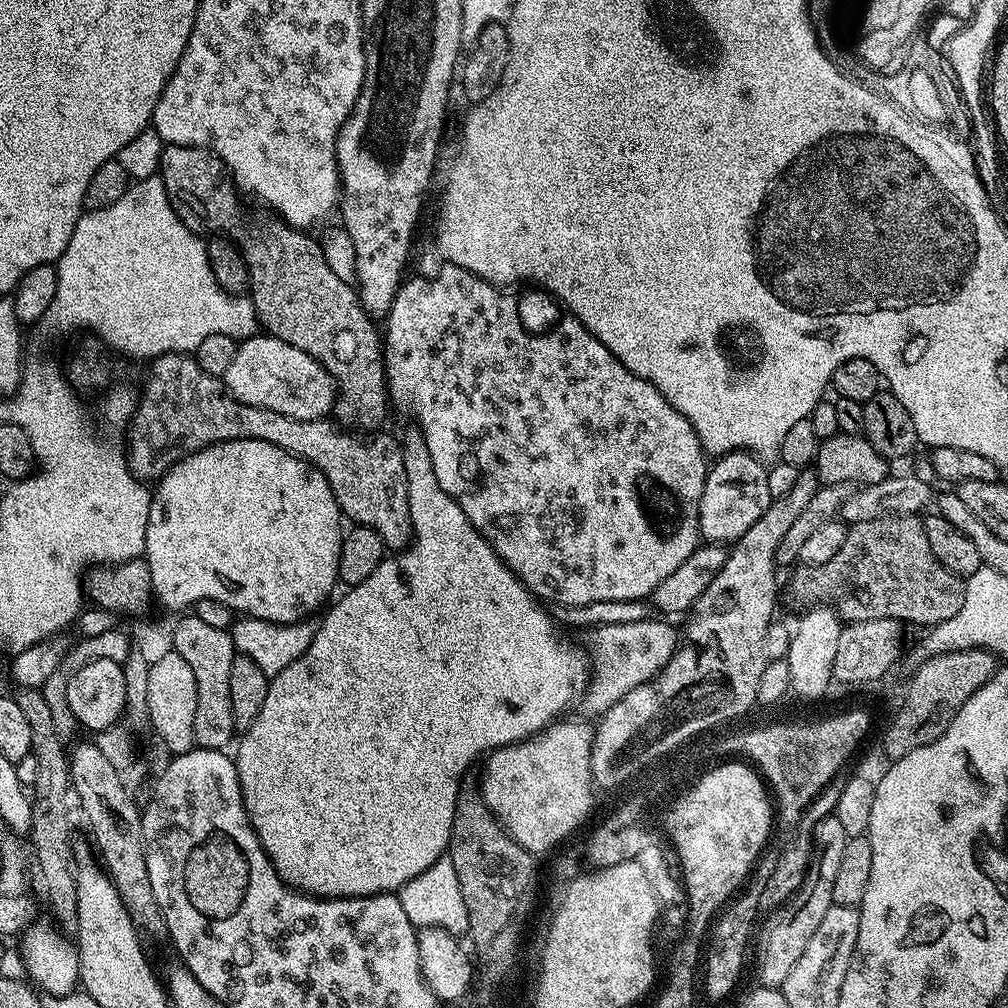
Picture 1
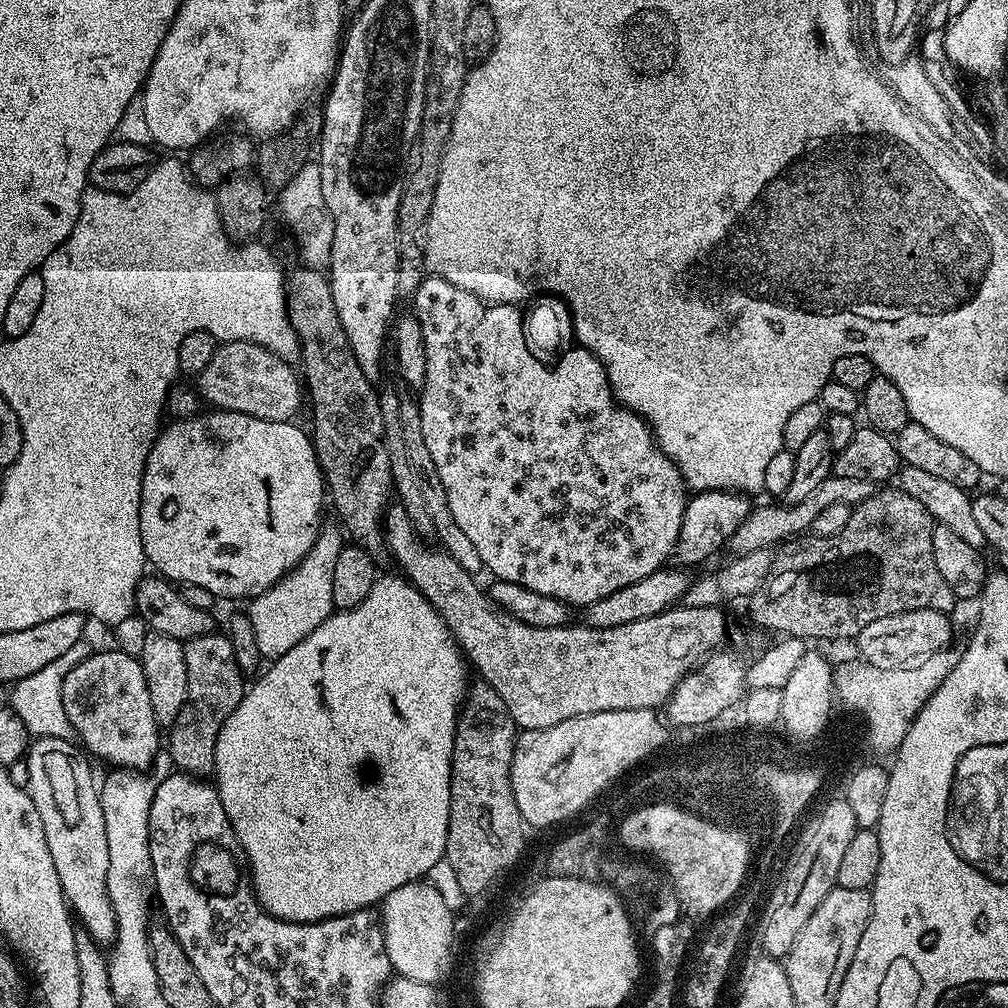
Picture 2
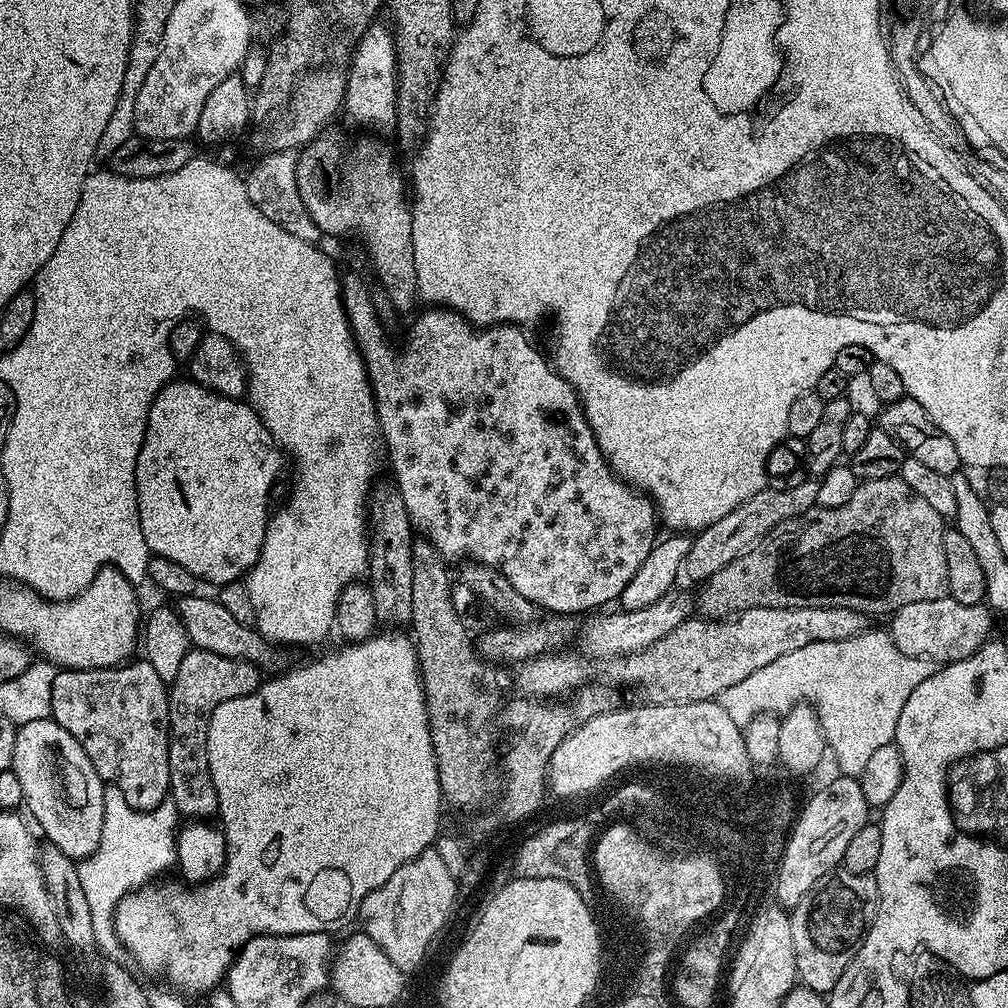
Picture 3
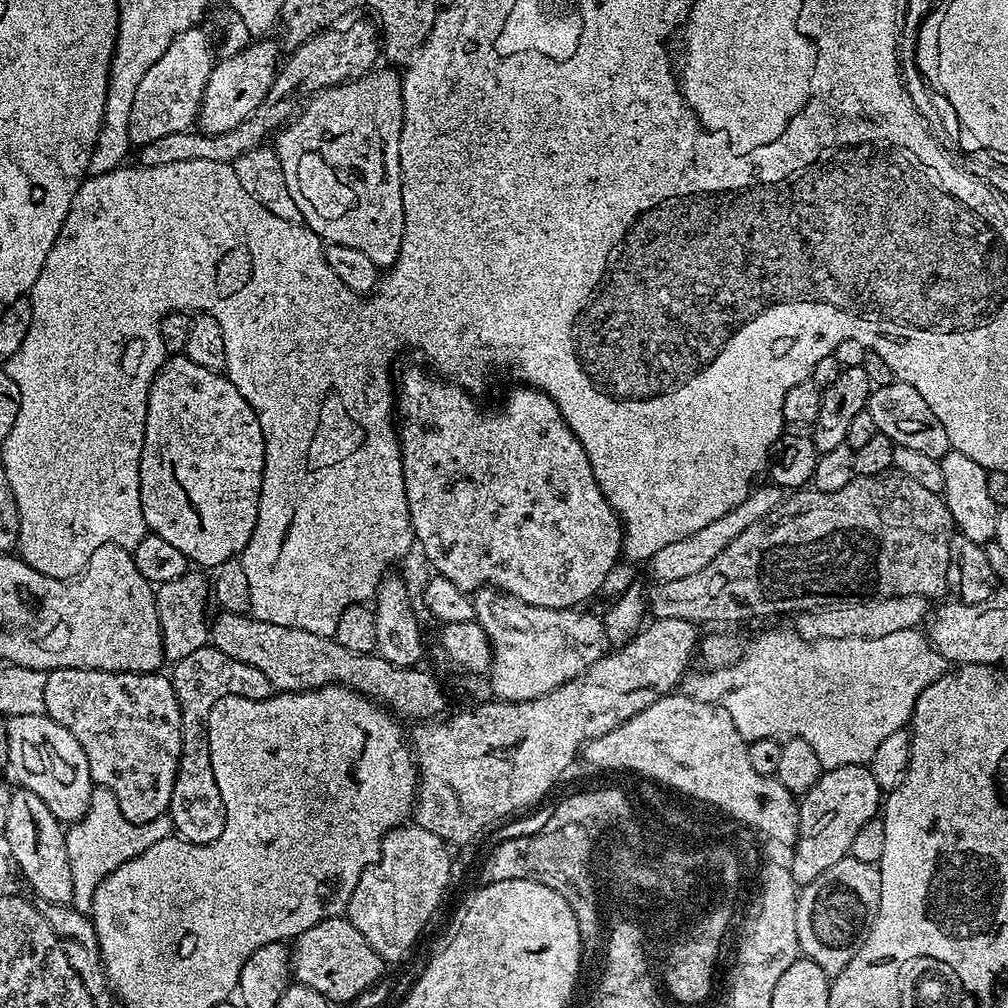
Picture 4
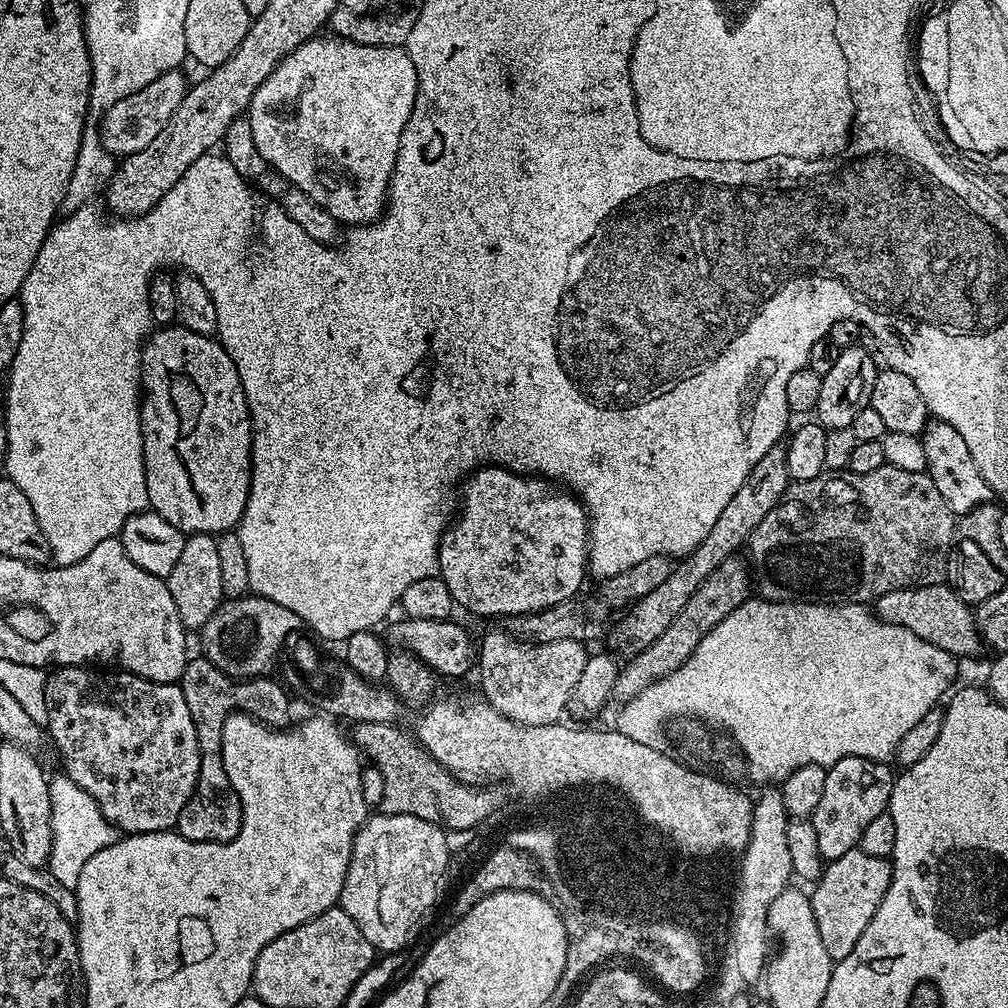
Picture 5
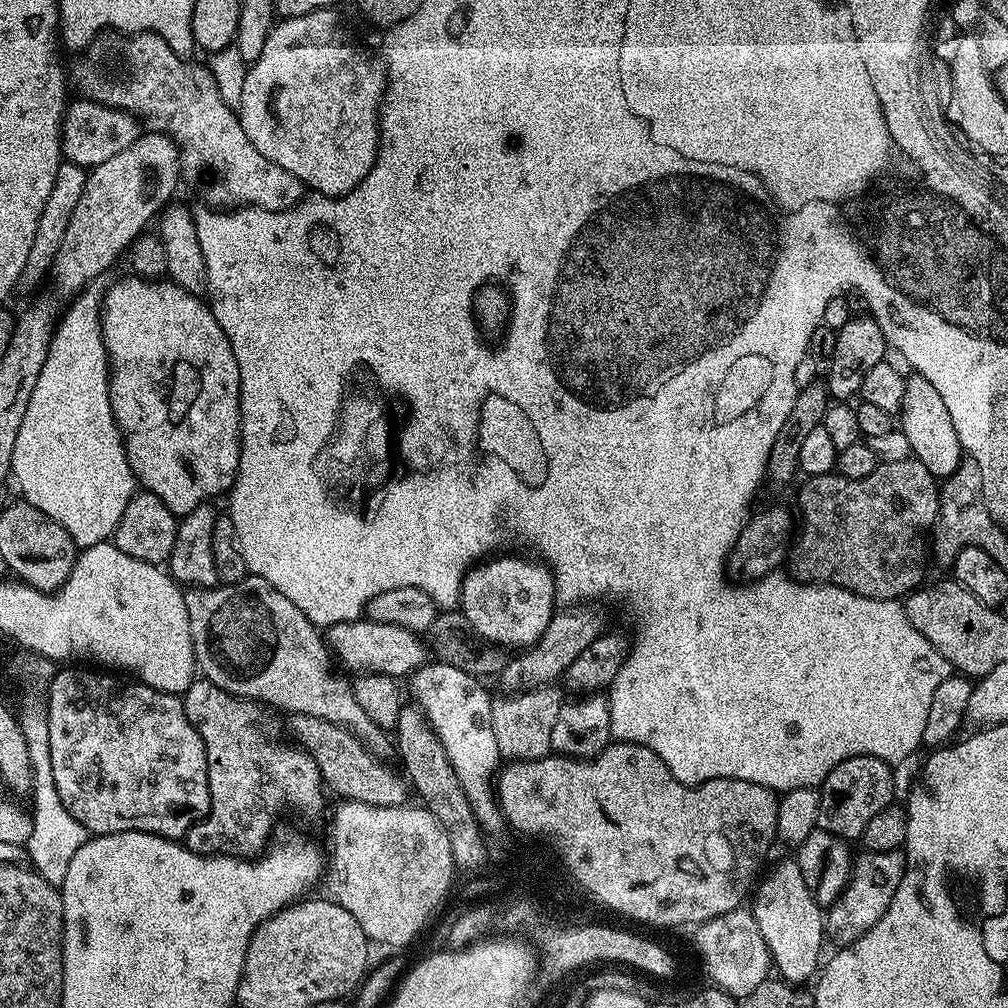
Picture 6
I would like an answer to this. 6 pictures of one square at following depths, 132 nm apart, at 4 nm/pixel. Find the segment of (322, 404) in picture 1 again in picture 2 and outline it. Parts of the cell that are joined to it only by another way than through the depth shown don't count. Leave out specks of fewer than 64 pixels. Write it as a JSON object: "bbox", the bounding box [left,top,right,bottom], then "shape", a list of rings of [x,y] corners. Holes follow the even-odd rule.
{"bbox":[194,340,302,420],"shape":[[[226,340],[217,343],[214,358],[210,358],[206,370],[202,370],[200,375],[195,377],[194,384],[201,401],[213,409],[250,414],[254,418],[266,418],[267,420],[292,420],[295,412],[300,408],[300,400],[302,404],[302,380],[297,369],[295,372],[292,367],[289,361],[278,358],[262,346],[245,340]]]}

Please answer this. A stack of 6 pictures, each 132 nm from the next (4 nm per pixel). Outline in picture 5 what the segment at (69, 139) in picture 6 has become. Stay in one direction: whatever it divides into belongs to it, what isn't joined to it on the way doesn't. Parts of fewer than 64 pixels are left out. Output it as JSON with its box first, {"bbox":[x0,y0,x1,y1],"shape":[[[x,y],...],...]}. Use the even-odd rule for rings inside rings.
{"bbox":[99,70,186,158],"shape":[[[169,70],[160,75],[154,82],[145,85],[134,94],[114,102],[114,106],[103,109],[100,120],[99,144],[105,152],[117,158],[123,158],[134,154],[138,150],[146,150],[158,134],[170,122],[170,118],[178,110],[178,106],[184,100],[186,83],[184,84],[183,71]]]}

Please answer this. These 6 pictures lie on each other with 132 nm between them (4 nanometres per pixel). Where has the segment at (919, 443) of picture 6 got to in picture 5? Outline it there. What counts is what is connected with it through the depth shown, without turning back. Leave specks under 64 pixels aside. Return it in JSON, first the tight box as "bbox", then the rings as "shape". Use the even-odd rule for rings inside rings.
{"bbox":[922,419,993,514],"shape":[[[929,419],[922,433],[924,449],[926,450],[926,471],[928,477],[938,486],[942,498],[946,498],[946,506],[954,514],[963,514],[979,504],[987,504],[993,499],[992,487],[982,478],[978,466],[974,462],[974,454],[970,454],[968,437],[958,434],[950,422]]]}

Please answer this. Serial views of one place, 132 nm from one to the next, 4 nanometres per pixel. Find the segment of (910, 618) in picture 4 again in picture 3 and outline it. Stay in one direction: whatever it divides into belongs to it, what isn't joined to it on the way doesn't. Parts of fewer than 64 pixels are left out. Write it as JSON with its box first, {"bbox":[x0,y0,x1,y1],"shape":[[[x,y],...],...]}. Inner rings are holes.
{"bbox":[624,606,870,704],"shape":[[[802,606],[801,608],[750,608],[744,620],[728,624],[723,618],[690,618],[682,622],[670,634],[658,638],[639,652],[625,655],[624,680],[640,691],[640,700],[649,704],[685,704],[719,697],[730,686],[738,686],[742,678],[750,678],[754,670],[790,654],[802,650],[802,646],[814,642],[842,642],[869,631],[870,620],[858,610],[846,610],[838,606]]]}

